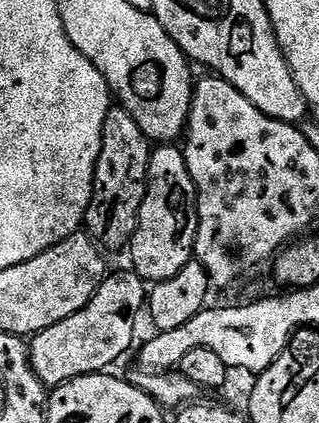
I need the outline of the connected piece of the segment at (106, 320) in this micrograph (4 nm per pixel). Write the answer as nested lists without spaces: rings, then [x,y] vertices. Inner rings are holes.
[[[133,270],[111,271],[84,310],[72,314],[72,318],[64,318],[64,322],[56,322],[56,326],[48,326],[48,330],[37,333],[29,341],[34,373],[50,390],[81,376],[105,373],[109,364],[116,363],[130,347],[135,347],[134,327],[147,304],[147,281],[141,280]]]

